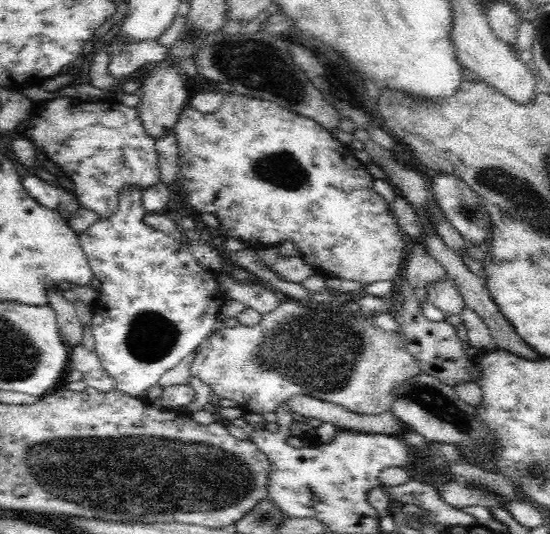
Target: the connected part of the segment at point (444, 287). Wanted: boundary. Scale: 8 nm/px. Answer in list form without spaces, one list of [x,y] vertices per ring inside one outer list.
[[[449,277],[431,282],[426,287],[428,300],[437,309],[441,309],[448,320],[457,321],[458,313],[466,307],[457,284]]]

